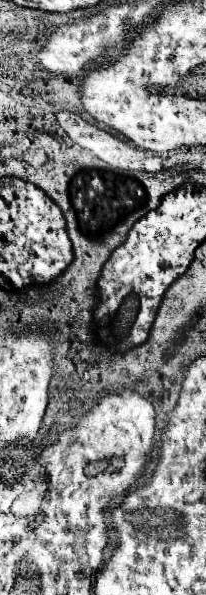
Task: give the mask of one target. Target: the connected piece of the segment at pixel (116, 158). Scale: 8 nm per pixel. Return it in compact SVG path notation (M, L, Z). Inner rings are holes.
M57 112L57 122L59 122L61 128L71 136L71 140L77 142L81 148L93 152L97 158L101 158L103 162L111 164L113 168L119 168L119 170L145 170L145 172L161 172L161 170L165 170L165 168L163 168L163 162L161 162L162 158L165 156L159 156L157 152L145 152L145 150L139 150L139 146L133 148L129 142L119 140L119 138L115 138L113 134L101 130L103 126L106 126L107 130L114 130L117 132L115 128L99 123L91 116L91 121L92 119L94 124L89 124L89 122L85 122L79 114L73 114L73 112ZM95 123L98 123L101 128L97 128Z

